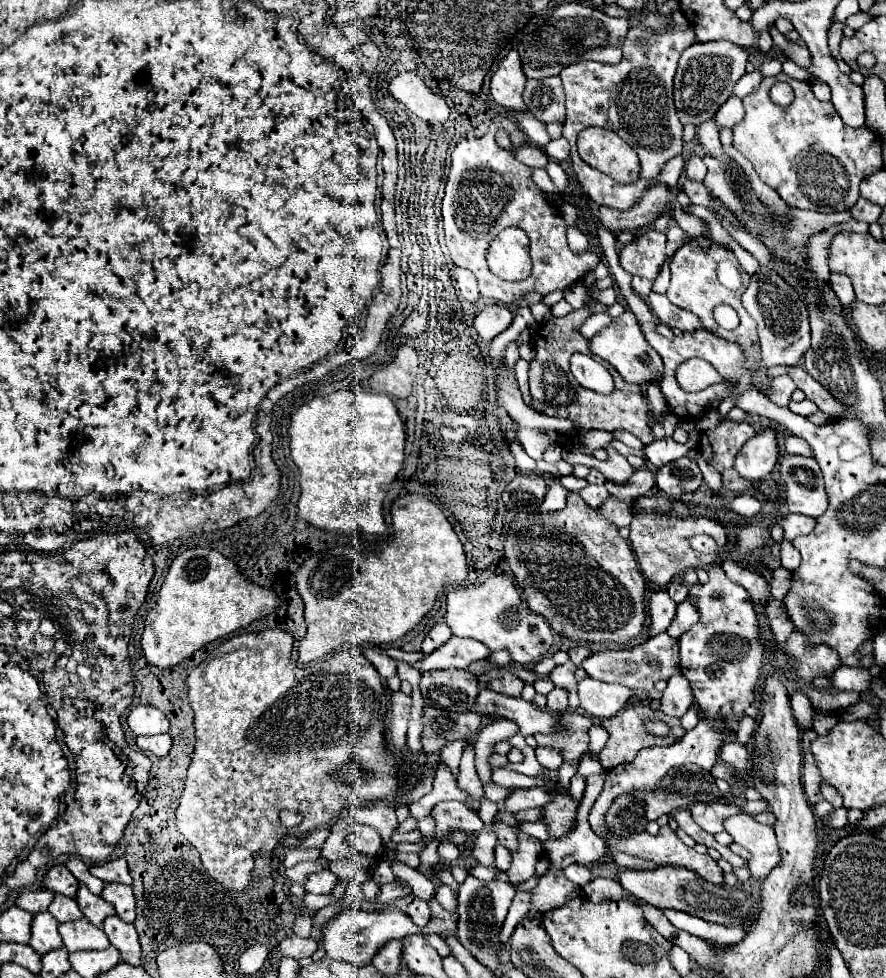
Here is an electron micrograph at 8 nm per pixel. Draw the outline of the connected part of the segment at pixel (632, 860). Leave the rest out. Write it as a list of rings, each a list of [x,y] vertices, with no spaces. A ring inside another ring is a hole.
[[[615,854],[613,856],[615,864],[621,866],[621,868],[645,868],[645,870],[653,870],[655,864],[653,862],[647,862],[647,860],[641,860],[641,858],[635,858],[635,856],[629,856],[629,854]]]

